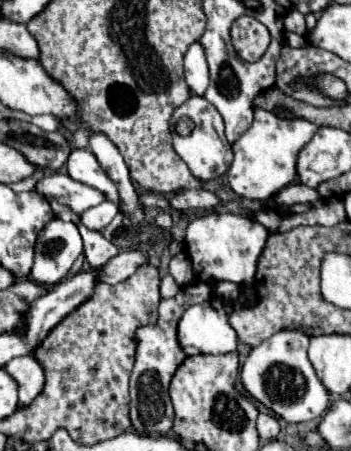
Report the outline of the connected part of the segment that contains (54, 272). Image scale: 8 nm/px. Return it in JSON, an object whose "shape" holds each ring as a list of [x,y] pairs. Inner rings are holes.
{"shape":[[[54,217],[44,229],[38,231],[38,239],[34,243],[36,259],[30,277],[42,285],[60,283],[76,257],[82,253],[82,237],[78,227],[72,221],[62,221]]]}

